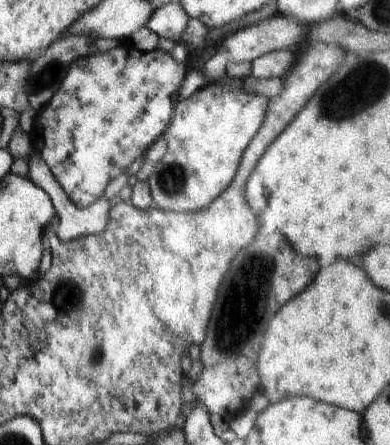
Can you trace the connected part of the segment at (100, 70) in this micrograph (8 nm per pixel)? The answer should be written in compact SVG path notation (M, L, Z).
M120 42L117 48L107 52L95 52L73 60L63 80L63 88L38 112L37 122L43 136L41 158L75 206L85 208L95 204L103 196L107 184L125 173L134 160L165 134L173 118L171 100L174 94L179 95L187 67L166 51L159 48L140 51L129 42Z

